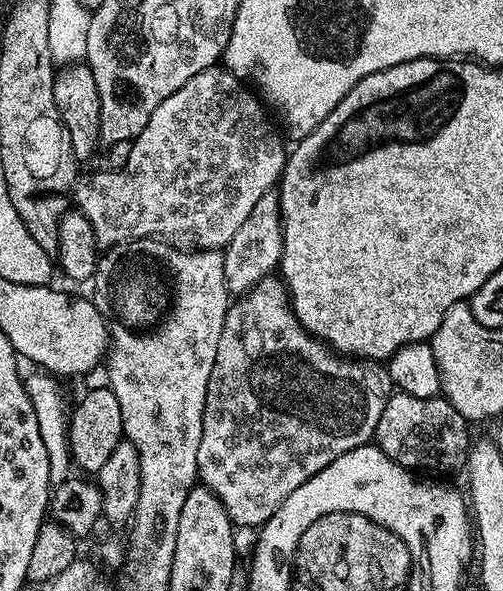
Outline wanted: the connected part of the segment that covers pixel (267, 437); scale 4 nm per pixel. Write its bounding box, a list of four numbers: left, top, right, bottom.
[197,278,395,529]

